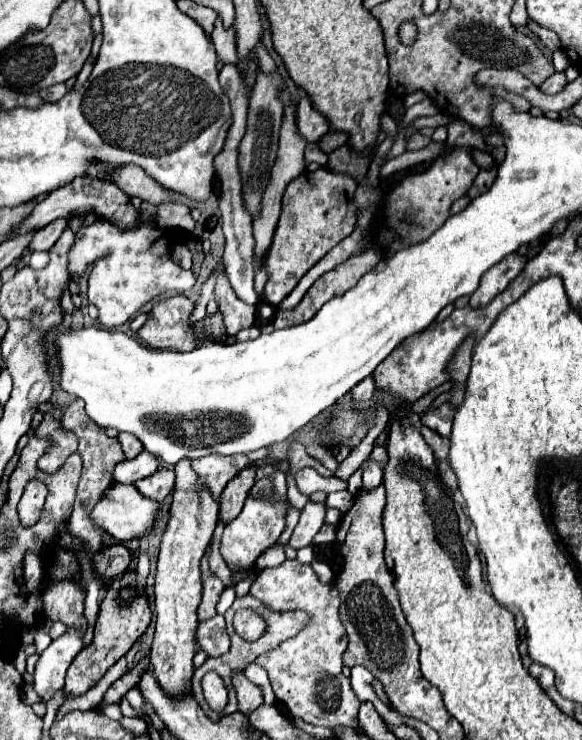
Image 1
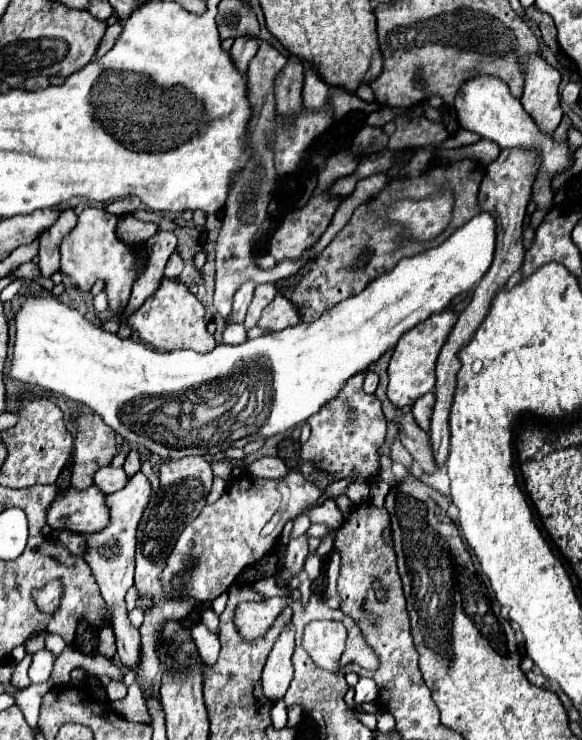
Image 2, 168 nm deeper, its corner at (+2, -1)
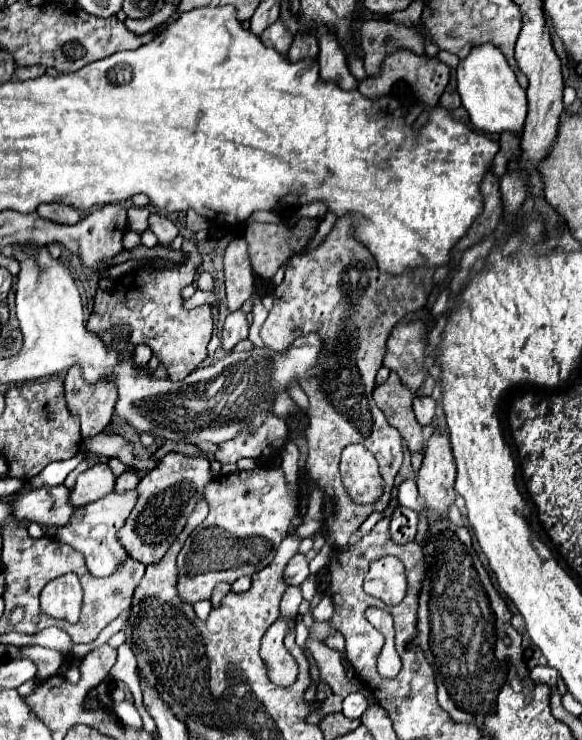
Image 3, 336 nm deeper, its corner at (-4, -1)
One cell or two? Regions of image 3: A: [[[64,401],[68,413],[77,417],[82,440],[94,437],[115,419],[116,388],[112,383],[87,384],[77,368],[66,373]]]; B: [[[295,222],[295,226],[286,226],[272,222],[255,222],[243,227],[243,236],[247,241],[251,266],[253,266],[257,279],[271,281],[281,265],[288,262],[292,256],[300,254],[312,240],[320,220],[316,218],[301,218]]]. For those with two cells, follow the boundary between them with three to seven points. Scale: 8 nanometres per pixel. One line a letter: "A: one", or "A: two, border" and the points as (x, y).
A: one
B: one

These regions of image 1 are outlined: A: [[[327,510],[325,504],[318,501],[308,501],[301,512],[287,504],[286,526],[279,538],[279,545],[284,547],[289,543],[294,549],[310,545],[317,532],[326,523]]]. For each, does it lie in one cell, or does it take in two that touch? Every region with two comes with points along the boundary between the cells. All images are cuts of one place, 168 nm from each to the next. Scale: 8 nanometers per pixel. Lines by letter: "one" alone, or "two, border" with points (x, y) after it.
A: two, border (300, 512), (294, 527), (288, 542)

